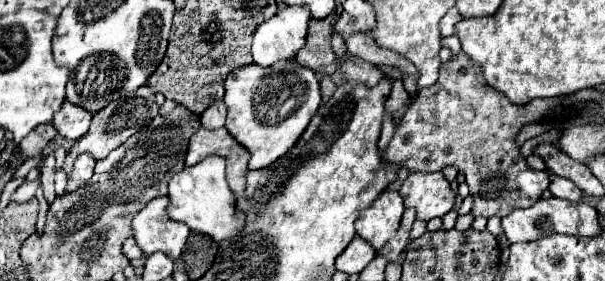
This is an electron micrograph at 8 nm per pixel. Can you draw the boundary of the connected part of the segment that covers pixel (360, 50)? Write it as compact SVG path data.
M358 34L358 36L350 36L350 40L346 40L346 46L348 46L348 52L362 58L362 60L368 60L372 64L388 64L388 66L394 66L394 68L400 68L406 78L404 78L404 86L408 90L408 94L414 98L416 94L416 80L418 80L418 72L416 72L416 66L406 60L404 56L400 56L398 52L392 52L388 48L378 48L378 44L374 42L372 36L368 34Z

